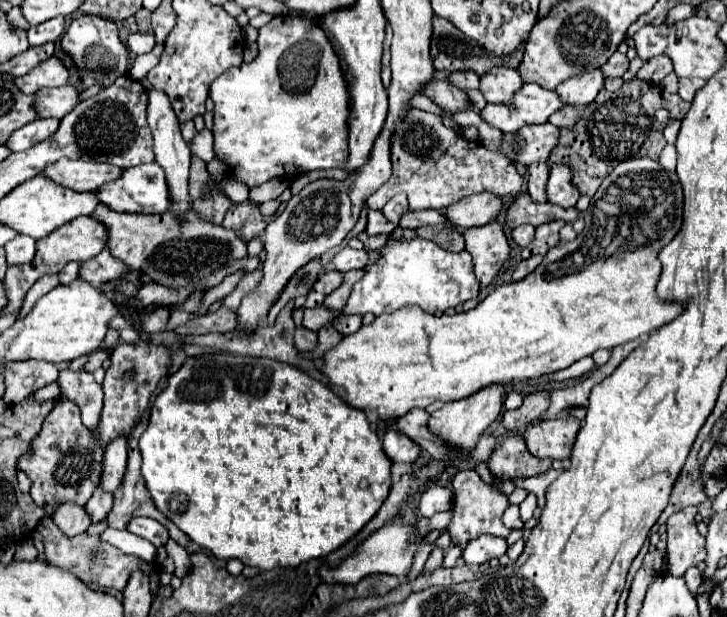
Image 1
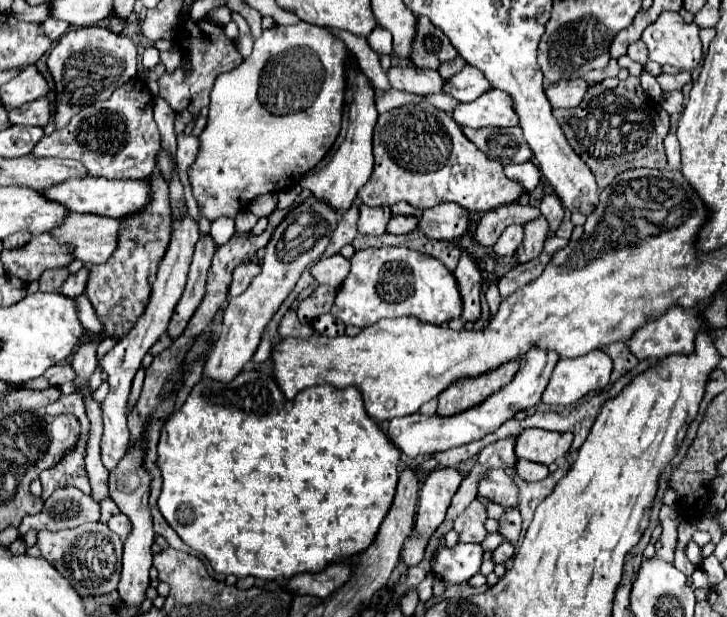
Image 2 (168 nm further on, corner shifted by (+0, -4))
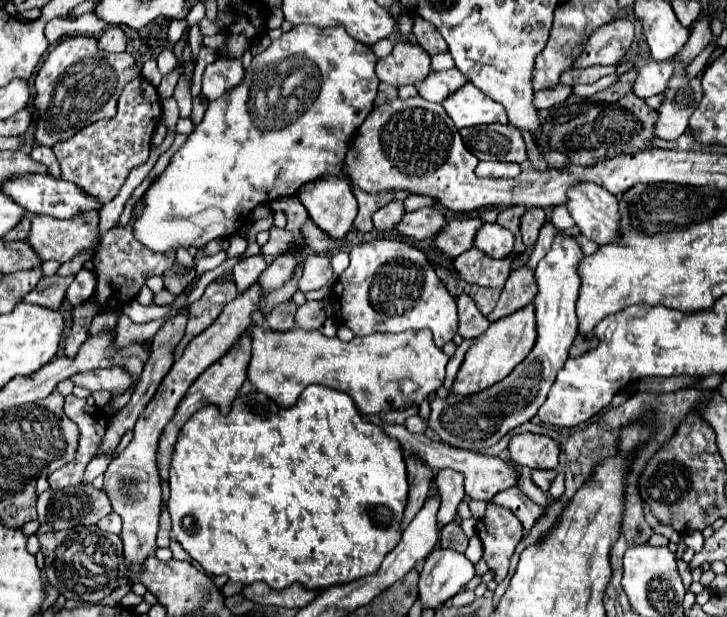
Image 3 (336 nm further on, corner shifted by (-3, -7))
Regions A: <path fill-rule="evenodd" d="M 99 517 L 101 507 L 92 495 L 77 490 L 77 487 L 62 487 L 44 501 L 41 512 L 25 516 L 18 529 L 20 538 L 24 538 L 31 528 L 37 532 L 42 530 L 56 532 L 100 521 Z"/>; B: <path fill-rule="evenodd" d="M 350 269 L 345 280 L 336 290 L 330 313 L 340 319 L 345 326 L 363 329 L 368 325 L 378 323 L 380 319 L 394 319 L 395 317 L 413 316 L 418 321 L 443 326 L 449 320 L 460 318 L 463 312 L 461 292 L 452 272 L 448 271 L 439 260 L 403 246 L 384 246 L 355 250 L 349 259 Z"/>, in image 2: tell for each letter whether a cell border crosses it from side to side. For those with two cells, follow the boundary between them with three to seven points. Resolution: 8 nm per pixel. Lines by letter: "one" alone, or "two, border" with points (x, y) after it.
A: one
B: one

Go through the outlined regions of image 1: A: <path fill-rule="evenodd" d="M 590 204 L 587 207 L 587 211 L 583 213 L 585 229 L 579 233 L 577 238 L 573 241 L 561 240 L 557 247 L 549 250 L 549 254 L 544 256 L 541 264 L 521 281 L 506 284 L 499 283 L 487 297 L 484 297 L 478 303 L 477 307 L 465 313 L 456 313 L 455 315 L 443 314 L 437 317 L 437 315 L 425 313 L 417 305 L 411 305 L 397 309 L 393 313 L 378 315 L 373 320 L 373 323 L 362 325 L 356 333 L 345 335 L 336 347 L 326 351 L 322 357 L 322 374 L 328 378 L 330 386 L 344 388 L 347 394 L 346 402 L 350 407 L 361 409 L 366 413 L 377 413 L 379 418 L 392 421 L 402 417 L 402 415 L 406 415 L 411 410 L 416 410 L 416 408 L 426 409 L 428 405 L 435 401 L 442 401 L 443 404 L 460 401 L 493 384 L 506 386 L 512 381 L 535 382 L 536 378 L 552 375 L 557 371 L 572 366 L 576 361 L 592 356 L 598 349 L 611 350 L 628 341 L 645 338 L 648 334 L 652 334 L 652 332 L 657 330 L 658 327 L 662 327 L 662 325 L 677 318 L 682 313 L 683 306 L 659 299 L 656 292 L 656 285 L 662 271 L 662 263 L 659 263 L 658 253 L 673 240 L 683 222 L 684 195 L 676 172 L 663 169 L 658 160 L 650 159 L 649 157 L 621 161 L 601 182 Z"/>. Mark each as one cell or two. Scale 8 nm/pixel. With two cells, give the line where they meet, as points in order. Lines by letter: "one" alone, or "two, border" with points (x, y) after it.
A: one

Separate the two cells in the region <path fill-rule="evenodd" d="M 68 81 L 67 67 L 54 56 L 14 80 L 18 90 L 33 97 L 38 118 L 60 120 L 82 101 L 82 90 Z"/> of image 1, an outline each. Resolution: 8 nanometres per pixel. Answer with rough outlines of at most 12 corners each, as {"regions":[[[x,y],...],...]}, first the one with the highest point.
{"regions":[[[50,57],[15,78],[25,94],[68,85],[63,61]],[[73,85],[43,88],[33,97],[38,118],[65,117],[81,103]]]}

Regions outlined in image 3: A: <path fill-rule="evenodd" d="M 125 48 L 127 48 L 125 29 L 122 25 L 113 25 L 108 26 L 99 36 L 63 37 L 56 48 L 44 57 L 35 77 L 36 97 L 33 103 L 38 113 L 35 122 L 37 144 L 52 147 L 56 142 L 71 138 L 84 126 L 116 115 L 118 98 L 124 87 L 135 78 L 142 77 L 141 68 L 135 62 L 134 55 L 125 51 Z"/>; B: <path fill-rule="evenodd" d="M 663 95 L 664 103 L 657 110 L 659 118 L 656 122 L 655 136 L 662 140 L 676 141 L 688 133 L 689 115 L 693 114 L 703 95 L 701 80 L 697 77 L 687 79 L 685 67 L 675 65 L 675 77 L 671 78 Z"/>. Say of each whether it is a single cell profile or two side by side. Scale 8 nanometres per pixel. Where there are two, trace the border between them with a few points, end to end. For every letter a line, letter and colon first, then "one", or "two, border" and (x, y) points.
A: two, border (98, 36), (97, 42), (103, 49), (117, 52), (124, 51)
B: one

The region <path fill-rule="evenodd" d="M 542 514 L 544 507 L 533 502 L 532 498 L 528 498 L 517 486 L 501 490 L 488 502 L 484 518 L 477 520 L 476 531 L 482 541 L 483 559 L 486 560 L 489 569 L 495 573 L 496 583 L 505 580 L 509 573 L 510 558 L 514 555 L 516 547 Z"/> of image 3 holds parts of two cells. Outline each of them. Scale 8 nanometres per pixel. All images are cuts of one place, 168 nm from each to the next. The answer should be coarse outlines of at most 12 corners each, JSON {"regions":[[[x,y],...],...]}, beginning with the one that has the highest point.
{"regions":[[[517,486],[491,502],[511,510],[525,533],[544,514]],[[488,502],[476,531],[496,583],[509,573],[525,531],[516,515]]]}

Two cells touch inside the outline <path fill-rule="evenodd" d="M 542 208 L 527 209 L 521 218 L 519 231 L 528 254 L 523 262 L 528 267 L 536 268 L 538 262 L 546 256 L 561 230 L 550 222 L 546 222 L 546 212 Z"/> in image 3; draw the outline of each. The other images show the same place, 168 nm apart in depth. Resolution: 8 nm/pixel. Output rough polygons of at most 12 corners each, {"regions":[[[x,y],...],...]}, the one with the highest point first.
{"regions":[[[527,209],[519,231],[527,250],[534,248],[546,212]],[[552,221],[543,224],[534,248],[524,258],[535,269],[561,230]]]}

